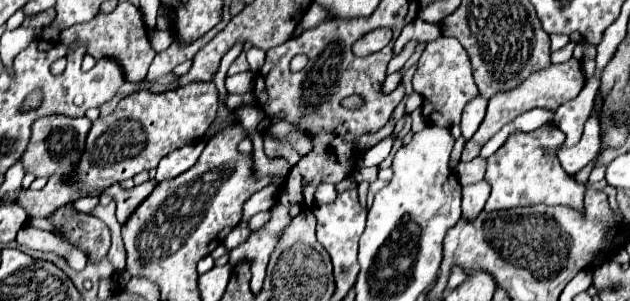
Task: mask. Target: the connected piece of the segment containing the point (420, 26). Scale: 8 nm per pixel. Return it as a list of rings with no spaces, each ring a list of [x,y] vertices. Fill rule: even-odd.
[[[416,19],[416,21],[408,23],[408,25],[402,29],[400,37],[396,39],[396,43],[394,43],[394,47],[392,47],[392,55],[396,57],[396,55],[406,47],[406,43],[410,43],[410,41],[430,43],[430,41],[434,41],[434,39],[438,39],[438,37],[440,37],[440,27],[438,27],[438,25],[428,25],[426,21]]]

